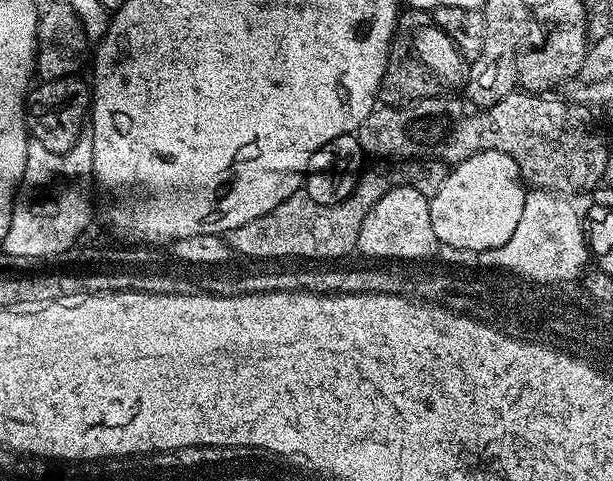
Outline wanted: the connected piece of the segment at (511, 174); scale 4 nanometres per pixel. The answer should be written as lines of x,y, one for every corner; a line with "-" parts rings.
485,150
473,154
467,160
454,165
448,171
445,182
430,197
431,217
433,218
433,234
440,245
448,244
451,248
460,248
463,252
488,252
491,248
505,246
509,238
513,238
513,230
517,230
517,221
521,219
521,210
525,210
525,198
528,189
523,176
519,172
517,162
509,154
501,150

